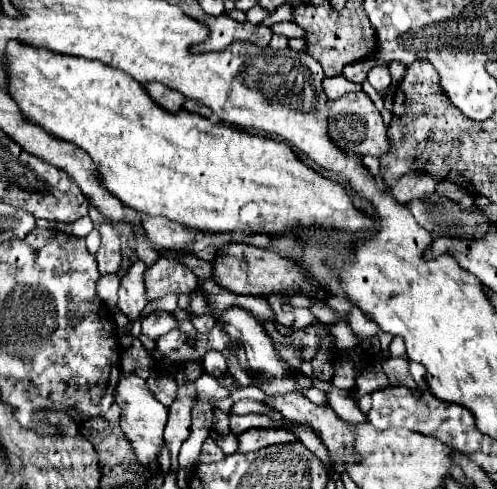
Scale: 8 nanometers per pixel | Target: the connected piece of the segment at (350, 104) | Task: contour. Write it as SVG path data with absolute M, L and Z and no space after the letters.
M347 93L341 99L333 101L329 115L327 115L327 131L329 139L345 153L351 157L363 157L363 155L373 155L381 157L389 149L387 141L387 129L381 119L381 113L373 105L373 101L363 93Z

